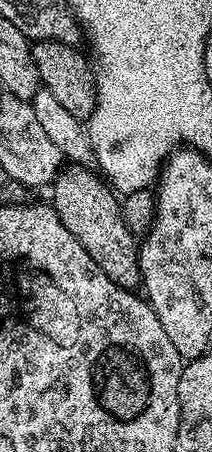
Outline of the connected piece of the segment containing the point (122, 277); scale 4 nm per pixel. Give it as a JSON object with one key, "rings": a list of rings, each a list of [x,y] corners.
{"rings":[[[70,163],[64,164],[59,174],[56,175],[53,182],[54,189],[55,201],[53,200],[53,208],[57,211],[61,223],[65,223],[69,235],[73,235],[77,239],[77,243],[81,243],[81,247],[85,247],[85,251],[89,251],[93,263],[97,263],[97,267],[101,267],[101,271],[105,271],[105,275],[109,275],[109,279],[113,279],[113,283],[117,283],[122,289],[138,290],[143,284],[143,276],[139,266],[141,245],[136,234],[131,233],[129,227],[125,227],[123,206],[115,190],[107,184],[106,180],[94,168]]]}

